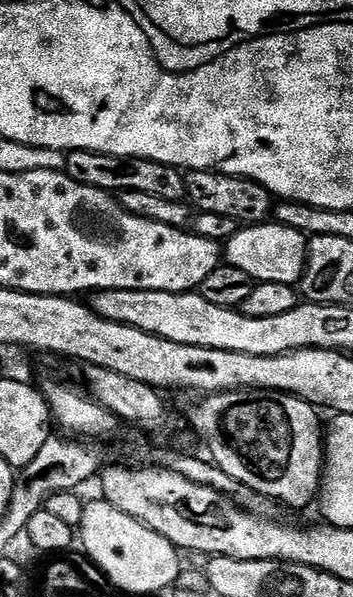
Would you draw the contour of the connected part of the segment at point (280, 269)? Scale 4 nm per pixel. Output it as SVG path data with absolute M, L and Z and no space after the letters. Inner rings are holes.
M266 220L256 226L242 225L224 243L223 258L226 263L253 278L254 283L270 282L296 287L305 271L307 238L295 228L280 226L275 220Z

